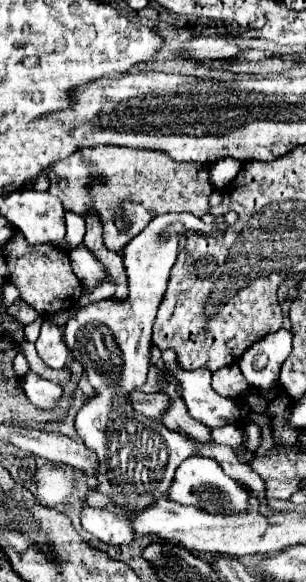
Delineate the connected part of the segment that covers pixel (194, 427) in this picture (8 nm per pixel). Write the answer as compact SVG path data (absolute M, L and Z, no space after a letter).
M163 384L163 390L173 398L169 410L163 416L163 424L167 428L173 428L175 432L185 432L187 436L193 436L193 440L201 440L201 444L205 444L205 440L209 440L209 428L205 428L201 422L193 420L187 414L185 402L181 400L181 396L177 394L175 386L167 386Z

